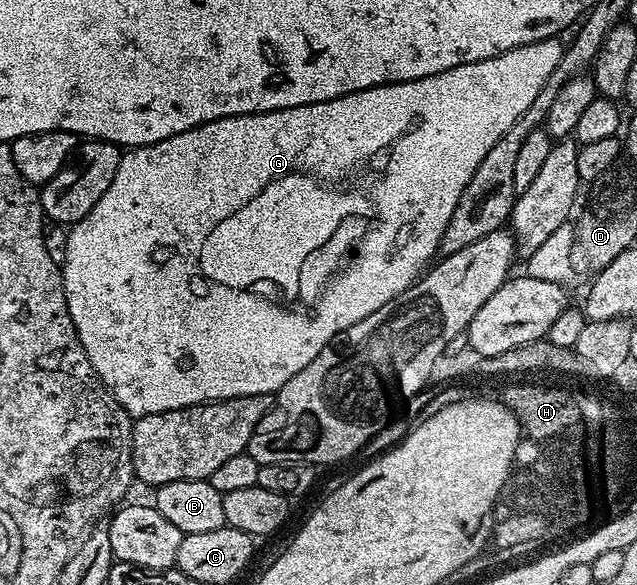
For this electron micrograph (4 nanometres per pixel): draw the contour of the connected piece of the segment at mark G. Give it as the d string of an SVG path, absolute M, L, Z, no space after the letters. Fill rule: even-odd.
M558 39L538 40L505 50L505 54L457 66L420 80L382 84L309 106L221 118L205 122L193 130L173 134L173 138L124 151L119 157L117 174L113 174L113 182L109 182L109 190L101 194L97 206L93 206L85 218L70 225L61 265L69 318L73 318L77 338L100 382L132 418L181 410L195 404L237 399L243 395L272 395L281 391L285 382L289 382L293 374L301 374L301 370L305 370L305 366L321 354L330 340L361 322L361 318L369 318L373 310L381 310L385 302L393 302L393 298L423 275L436 259L443 240L439 228L433 226L449 226L449 218L453 218L453 210L457 210L457 202L465 186L469 186L473 170L477 170L477 166L481 166L481 158L493 150L493 142L497 142L497 138L501 138L501 134L505 134L505 130L509 130L509 126L513 126L513 122L517 122L517 118L533 106L533 98L541 94L541 86L549 82L549 74L557 70L563 49ZM407 206L431 212L429 224L425 228L399 228L399 218L405 214ZM286 264L291 264L291 308L238 288L238 284L275 284L279 280L279 271Z

